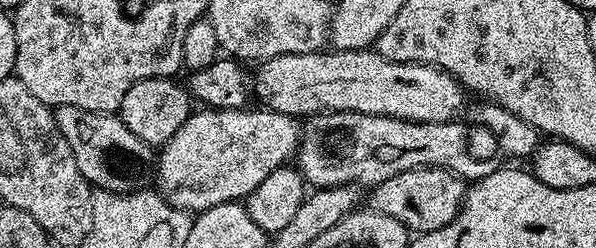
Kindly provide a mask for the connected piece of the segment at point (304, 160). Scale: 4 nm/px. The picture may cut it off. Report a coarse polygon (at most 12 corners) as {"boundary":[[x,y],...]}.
{"boundary":[[324,111],[301,124],[311,188],[417,167],[463,181],[496,163],[458,121]]}

